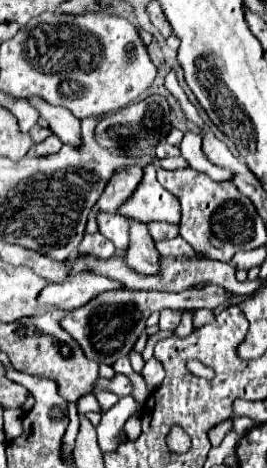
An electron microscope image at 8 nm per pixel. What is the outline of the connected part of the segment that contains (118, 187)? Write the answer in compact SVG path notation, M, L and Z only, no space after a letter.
M131 165L131 167L123 167L123 169L117 169L103 195L99 197L99 201L93 205L91 209L91 215L89 215L89 223L87 223L87 233L97 233L97 213L115 213L115 209L127 199L131 197L135 185L141 181L141 167L139 165Z

